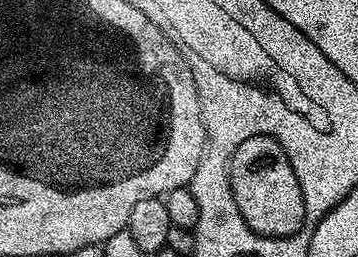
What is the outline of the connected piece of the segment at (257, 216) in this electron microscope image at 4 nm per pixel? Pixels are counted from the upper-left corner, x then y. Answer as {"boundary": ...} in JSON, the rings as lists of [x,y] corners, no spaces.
{"boundary":[[[249,137],[237,146],[230,160],[230,188],[238,211],[259,237],[287,238],[304,229],[307,213],[300,181],[284,149],[272,137]]]}

